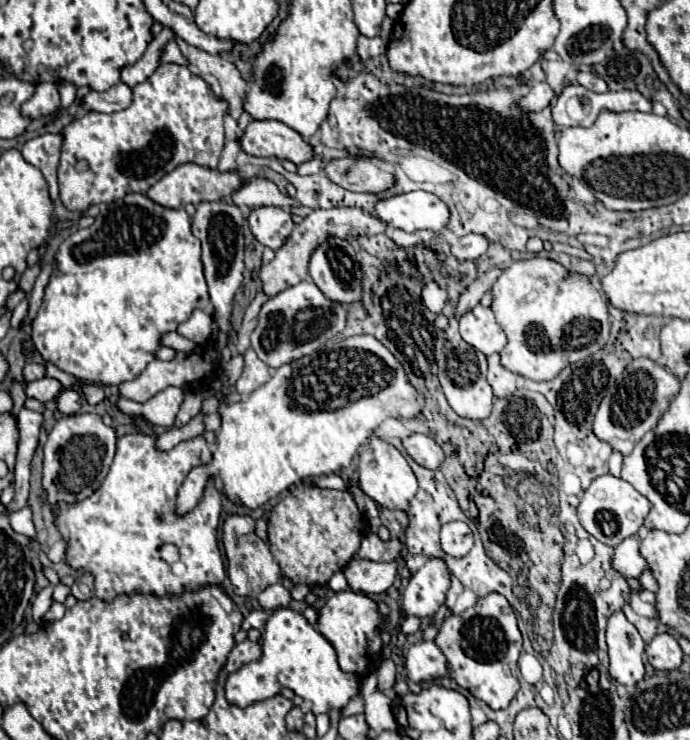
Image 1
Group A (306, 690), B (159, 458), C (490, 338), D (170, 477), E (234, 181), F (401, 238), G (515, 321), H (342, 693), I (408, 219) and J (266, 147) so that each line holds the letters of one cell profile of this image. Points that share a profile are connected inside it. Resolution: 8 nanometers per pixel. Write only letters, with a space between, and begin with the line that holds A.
A H
B D
C
E
F
G
I
J

